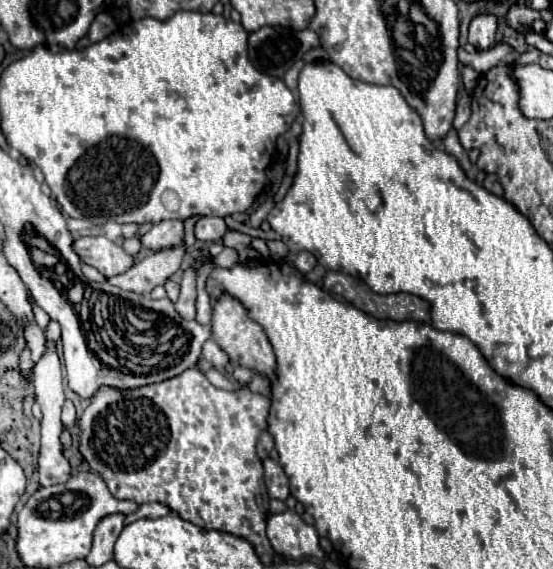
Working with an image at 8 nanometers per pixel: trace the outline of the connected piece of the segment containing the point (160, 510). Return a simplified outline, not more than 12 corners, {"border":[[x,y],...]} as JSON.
{"border":[[142,504],[126,516],[126,524],[140,518],[162,518],[170,510],[160,504]]}

